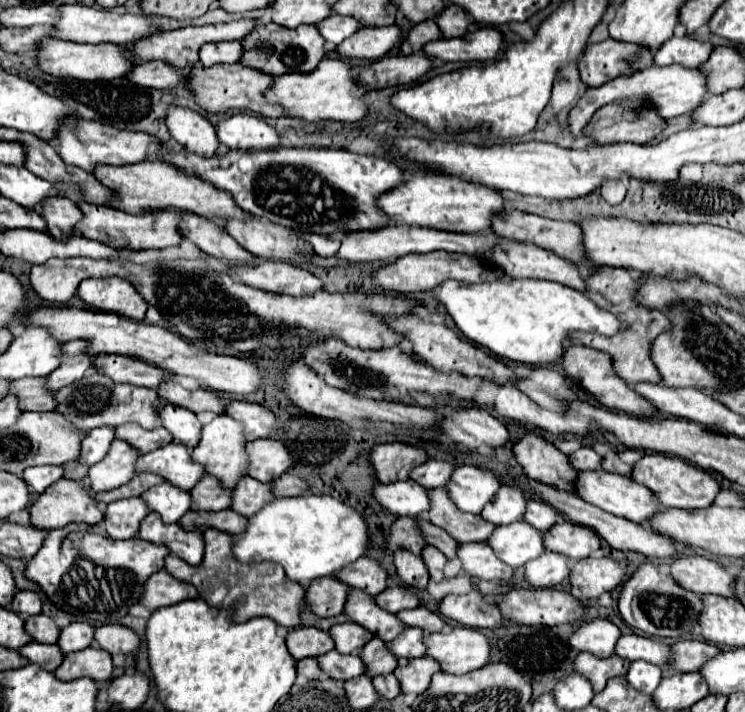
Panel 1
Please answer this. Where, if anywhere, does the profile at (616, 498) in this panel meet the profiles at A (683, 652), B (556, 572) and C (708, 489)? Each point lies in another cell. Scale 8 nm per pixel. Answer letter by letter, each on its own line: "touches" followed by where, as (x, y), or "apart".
A: apart
B: apart
C: touches (650, 489)

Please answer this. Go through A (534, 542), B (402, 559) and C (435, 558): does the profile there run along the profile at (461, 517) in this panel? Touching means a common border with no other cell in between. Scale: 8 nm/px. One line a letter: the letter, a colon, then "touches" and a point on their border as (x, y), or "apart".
A: touches (492, 534)
B: apart
C: apart

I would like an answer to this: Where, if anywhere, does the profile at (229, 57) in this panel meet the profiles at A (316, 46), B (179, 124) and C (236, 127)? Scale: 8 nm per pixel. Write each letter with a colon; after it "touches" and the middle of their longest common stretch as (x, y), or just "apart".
A: touches (242, 51)
B: apart
C: apart

